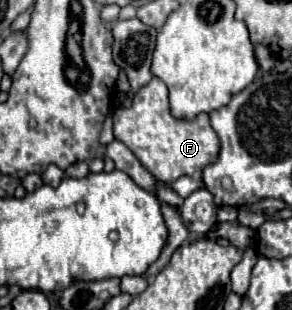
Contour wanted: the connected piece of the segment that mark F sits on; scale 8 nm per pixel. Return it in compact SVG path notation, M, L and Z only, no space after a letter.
M152 78L148 86L140 88L130 108L114 112L114 136L124 142L142 166L164 184L172 184L180 176L192 176L208 164L218 160L220 140L210 126L208 114L198 114L194 120L176 120L168 106L168 88L162 80Z

